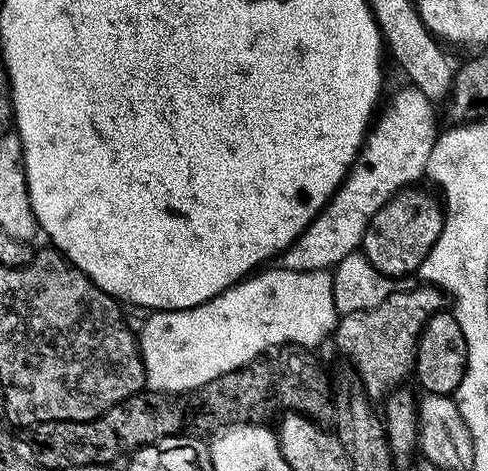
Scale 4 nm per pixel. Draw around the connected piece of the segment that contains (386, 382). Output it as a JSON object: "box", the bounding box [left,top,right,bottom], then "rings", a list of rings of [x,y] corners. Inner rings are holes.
{"box":[333,286,446,400],"rings":[[[419,286],[414,291],[395,290],[381,304],[342,315],[336,323],[333,342],[354,363],[352,369],[373,400],[384,399],[414,373],[420,332],[432,315],[446,307],[446,295],[438,287]]]}

